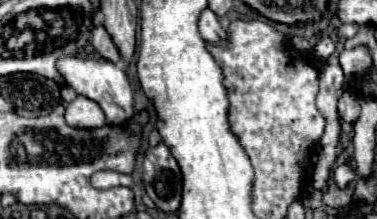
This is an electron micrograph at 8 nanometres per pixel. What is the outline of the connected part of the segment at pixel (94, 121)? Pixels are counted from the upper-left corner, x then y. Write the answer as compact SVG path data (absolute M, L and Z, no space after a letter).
M78 95L66 105L66 123L76 129L100 129L106 125L102 109L88 97Z

